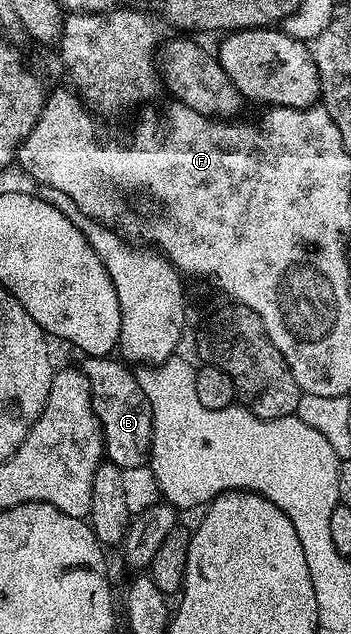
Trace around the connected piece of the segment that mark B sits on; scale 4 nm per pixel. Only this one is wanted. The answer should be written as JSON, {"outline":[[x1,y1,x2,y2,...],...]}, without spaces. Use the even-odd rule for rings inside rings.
{"outline":[[113,356,86,357,84,361,79,369,90,384,94,416,98,418,104,438,104,457,122,470,146,465,153,439,153,417,136,373,124,361]]}

